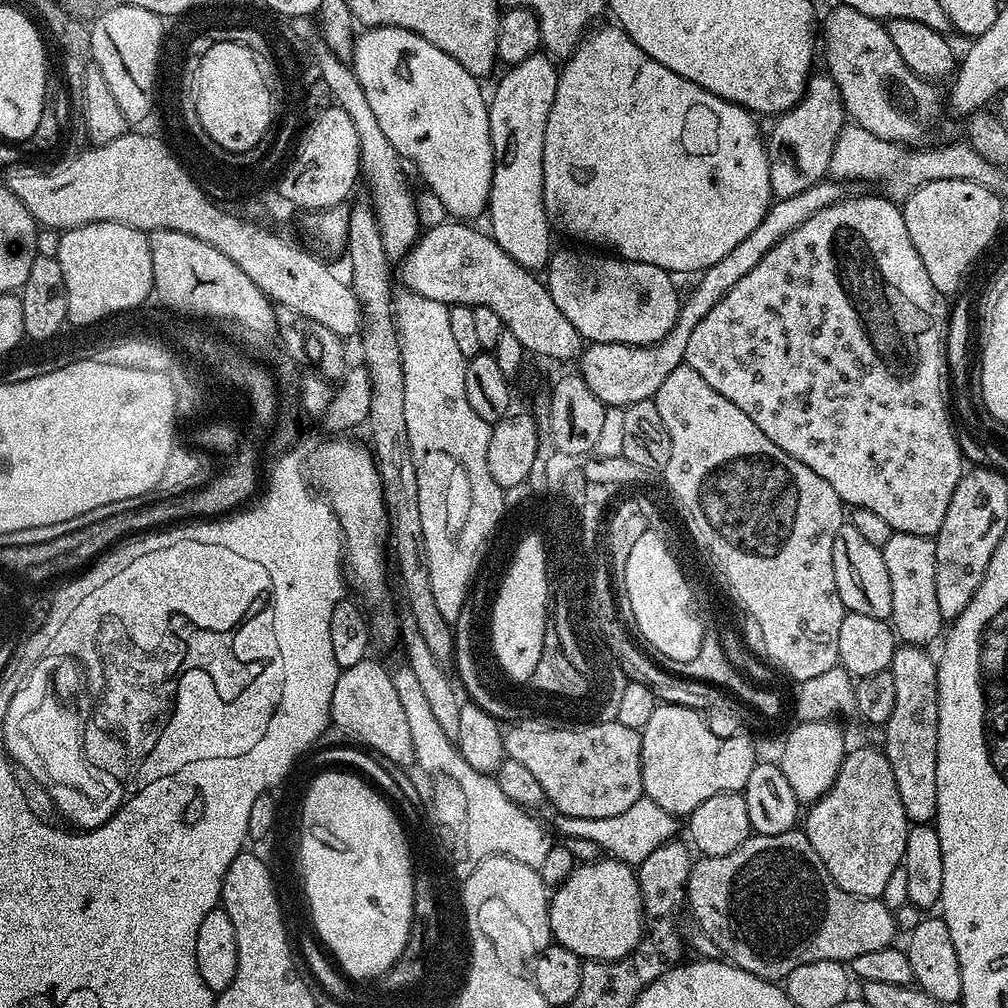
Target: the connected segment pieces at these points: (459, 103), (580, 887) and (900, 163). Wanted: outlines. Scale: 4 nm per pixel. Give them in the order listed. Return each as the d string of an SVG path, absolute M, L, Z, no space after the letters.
M364 28L355 37L350 67L362 82L366 102L382 126L382 134L394 146L397 156L416 167L424 179L423 187L433 192L448 211L449 217L468 222L488 207L488 195L492 185L492 147L490 146L490 118L486 92L480 89L481 81L472 76L450 54L442 54L438 46L426 42L418 34L405 28Z
M615 858L581 863L564 881L555 885L548 901L548 916L551 939L578 954L583 961L621 960L630 955L644 936L644 903L633 865L623 864Z
M848 122L838 134L838 142L834 142L828 176L836 182L865 180L868 184L881 184L879 191L897 202L930 182L965 180L995 189L1000 180L1001 169L982 158L982 154L972 149L971 143L946 144L942 148L928 148L925 152L916 151L920 150L909 150L905 145L883 140L878 134L870 134L870 130Z

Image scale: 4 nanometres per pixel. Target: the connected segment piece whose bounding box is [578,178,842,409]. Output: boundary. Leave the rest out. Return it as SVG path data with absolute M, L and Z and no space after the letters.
M825 178L819 184L810 186L810 190L802 190L802 194L794 198L782 198L772 203L762 218L762 222L754 230L754 234L750 234L750 238L742 238L742 242L738 242L738 246L734 246L734 250L730 250L726 258L721 258L720 261L714 262L714 266L699 273L697 280L700 281L697 282L692 297L689 300L687 297L681 303L676 325L672 327L667 338L660 343L650 344L647 348L639 348L633 344L589 343L578 357L578 365L580 364L578 375L584 379L586 386L590 386L590 390L594 390L594 394L598 394L600 401L608 408L626 409L634 403L653 399L658 386L662 386L667 376L679 364L684 363L686 345L690 342L690 334L694 334L694 326L698 326L698 322L702 322L702 318L706 318L706 314L714 310L718 301L727 292L734 290L736 283L746 278L746 274L750 274L750 270L758 266L758 262L770 249L782 238L786 238L786 234L790 234L790 230L802 226L806 218L814 218L818 210L841 199L840 188L839 183Z

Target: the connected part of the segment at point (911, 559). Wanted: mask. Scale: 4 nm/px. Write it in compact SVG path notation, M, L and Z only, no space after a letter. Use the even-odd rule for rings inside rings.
M893 532L884 548L880 549L890 574L890 623L892 631L905 645L929 646L941 639L946 628L942 610L938 610L936 578L936 541L931 536Z

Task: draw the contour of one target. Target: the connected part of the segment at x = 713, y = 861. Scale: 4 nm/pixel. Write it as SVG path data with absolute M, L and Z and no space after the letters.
M802 830L773 836L753 834L738 850L730 850L730 854L700 856L690 870L686 893L687 907L692 907L696 919L695 927L710 936L722 957L773 982L783 981L790 970L806 966L806 962L851 962L858 954L893 947L896 920L884 902L880 898L846 894L846 890L839 888Z

